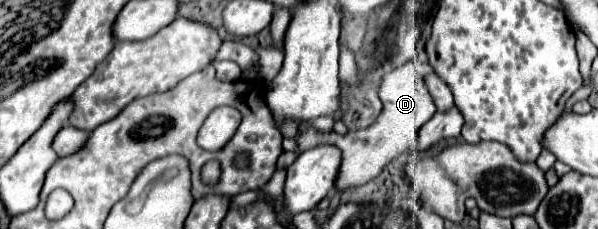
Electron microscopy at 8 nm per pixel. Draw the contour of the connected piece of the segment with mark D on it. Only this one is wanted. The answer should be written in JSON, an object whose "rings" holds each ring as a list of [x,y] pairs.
{"rings":[[[410,62],[400,68],[394,68],[382,78],[378,96],[384,104],[384,110],[378,116],[376,124],[372,124],[366,130],[356,130],[342,136],[336,132],[320,134],[314,128],[310,128],[308,132],[298,133],[296,136],[299,152],[313,148],[314,144],[332,144],[342,150],[342,162],[336,176],[336,184],[334,184],[336,190],[340,192],[374,180],[386,168],[386,164],[392,162],[392,158],[398,158],[400,154],[404,154],[412,142],[416,144],[420,126],[426,124],[434,116],[434,102],[430,100],[430,94],[426,92],[422,76],[416,72],[414,64]]]}

